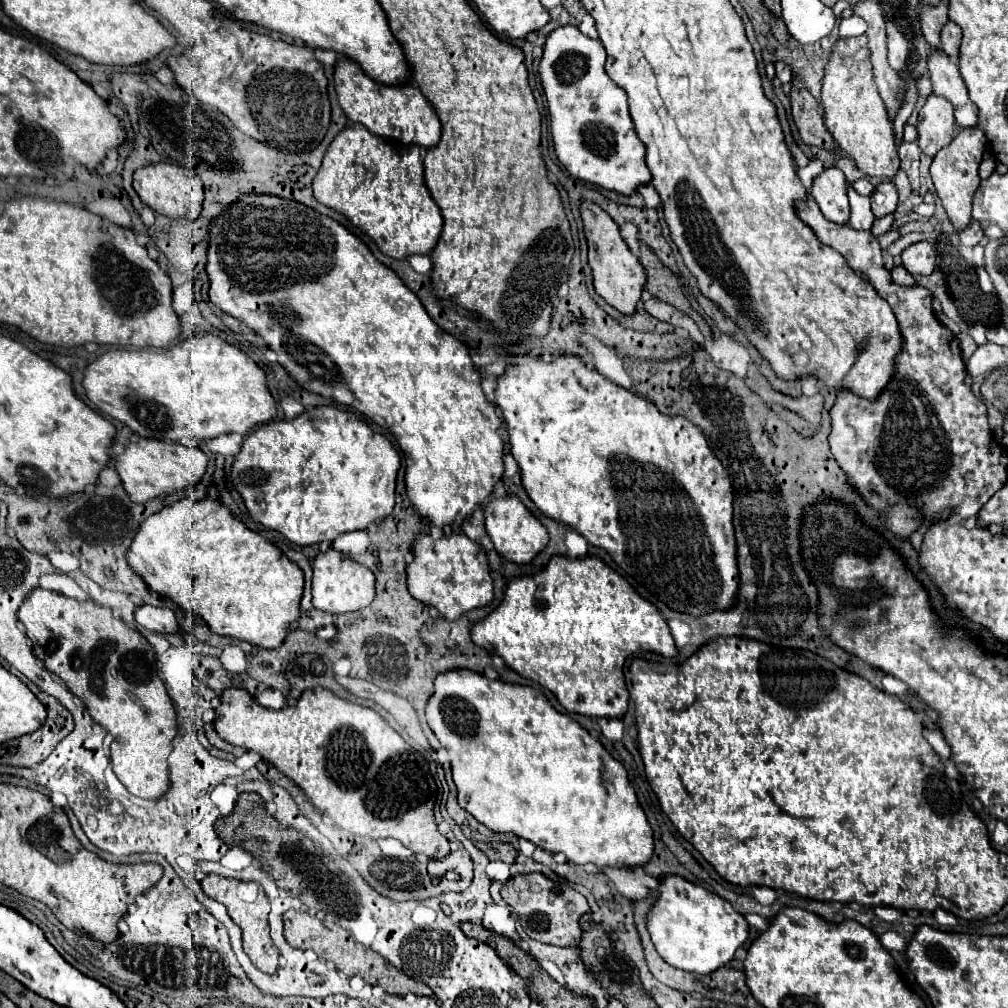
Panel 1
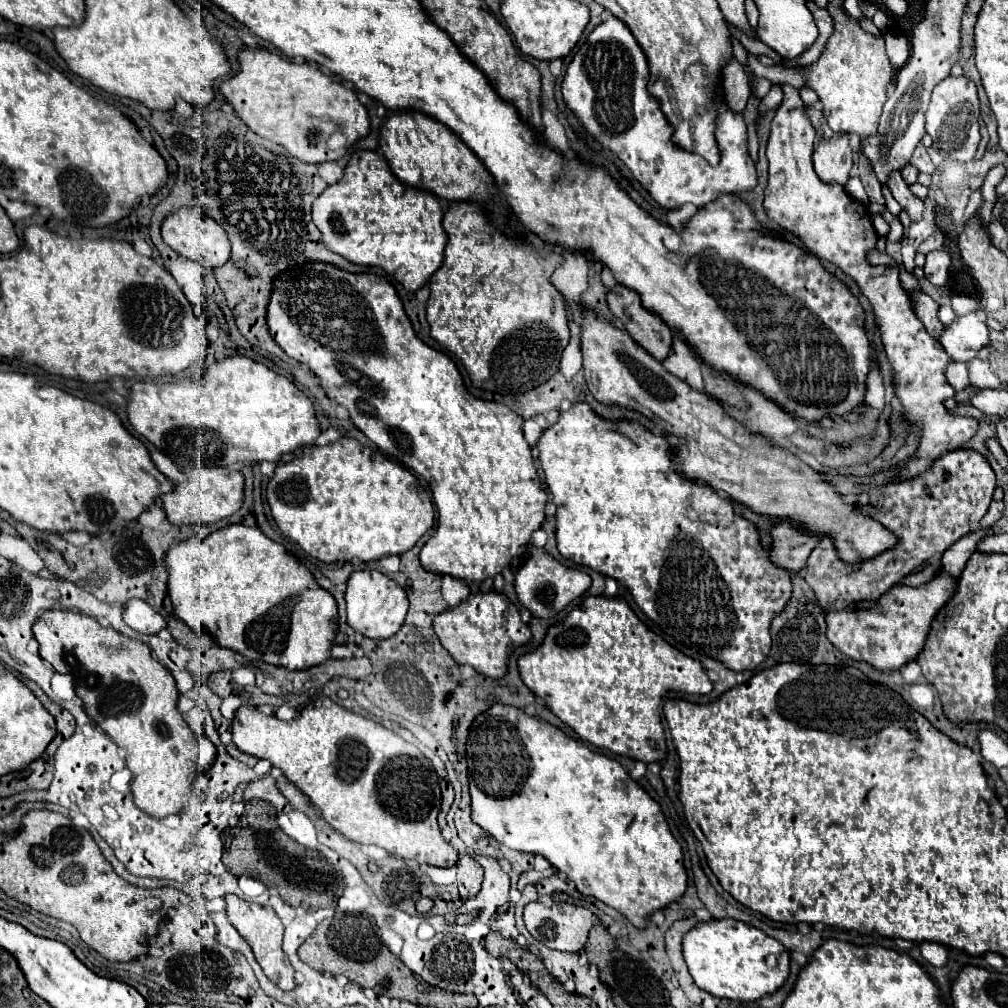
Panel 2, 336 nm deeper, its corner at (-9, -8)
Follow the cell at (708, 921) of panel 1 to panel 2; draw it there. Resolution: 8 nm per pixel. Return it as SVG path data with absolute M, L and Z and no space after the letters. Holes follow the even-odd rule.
M725 918L725 920L711 920L711 922L703 922L699 924L697 928L693 928L685 940L683 940L683 956L685 956L685 962L689 966L689 972L695 980L695 984L717 996L717 998L731 998L731 1000L741 1000L741 1002L755 1002L763 996L769 996L773 994L775 990L779 990L785 980L789 978L789 950L777 942L775 938L767 936L765 932L753 928L753 926L747 926L743 922L737 922L737 920L731 920L731 918ZM773 954L777 958L777 966L775 968L769 968L767 966L767 956Z

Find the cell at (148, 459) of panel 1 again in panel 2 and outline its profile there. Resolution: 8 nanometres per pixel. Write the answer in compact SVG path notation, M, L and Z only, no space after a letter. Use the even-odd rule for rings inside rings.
M193 468L185 470L185 474L189 482L177 484L173 492L161 496L161 506L171 524L213 524L221 518L229 518L241 508L245 488L245 478L241 472L227 468Z

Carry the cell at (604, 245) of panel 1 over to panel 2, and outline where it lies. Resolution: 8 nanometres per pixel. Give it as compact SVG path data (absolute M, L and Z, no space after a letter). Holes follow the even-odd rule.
M617 284L613 290L607 292L607 304L613 316L623 322L629 336L655 360L661 362L669 356L673 342L671 328L641 306L637 292Z

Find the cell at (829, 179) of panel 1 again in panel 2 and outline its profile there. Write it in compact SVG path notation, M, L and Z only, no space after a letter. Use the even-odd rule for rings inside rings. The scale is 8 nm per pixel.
M833 134L831 138L821 138L813 150L815 172L823 182L845 184L849 170L853 166L853 150L849 146L847 134Z

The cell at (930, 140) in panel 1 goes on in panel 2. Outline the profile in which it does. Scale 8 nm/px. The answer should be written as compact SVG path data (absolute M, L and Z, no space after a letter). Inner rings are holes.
M947 76L941 80L931 96L931 104L925 112L925 130L933 138L933 148L941 152L945 158L969 162L973 160L981 132L979 132L979 98L977 98L977 86L967 76Z

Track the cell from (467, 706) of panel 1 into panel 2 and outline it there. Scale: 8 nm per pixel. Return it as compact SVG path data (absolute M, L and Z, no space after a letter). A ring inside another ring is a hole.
M495 704L493 708L489 708L489 712L483 712L481 716L477 716L477 722L473 722L473 728L469 732L467 750L471 750L471 752L467 752L467 762L469 762L469 788L471 788L471 800L473 800L471 802L473 822L479 824L485 832L489 832L497 842L505 844L511 850L545 856L559 872L563 872L575 884L575 888L581 894L593 896L593 898L605 902L607 906L615 908L637 928L645 928L649 916L655 910L667 908L671 902L677 902L685 894L687 872L685 872L685 866L683 866L681 844L671 834L671 830L667 826L667 820L661 812L661 806L635 780L631 780L631 776L623 770L623 766L617 760L611 760L611 758L607 758L599 752L593 752L585 744L581 746L577 740L567 736L563 730L555 728L553 724L549 724L545 720L527 716L521 708L503 706L503 704Z

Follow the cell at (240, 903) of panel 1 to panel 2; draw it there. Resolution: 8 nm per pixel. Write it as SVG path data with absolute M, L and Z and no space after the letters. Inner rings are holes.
M233 894L225 896L227 900L227 916L229 916L229 922L235 926L235 930L245 938L245 942L251 946L253 954L255 954L255 960L259 962L259 966L263 968L265 976L277 984L281 990L289 992L295 988L295 978L293 978L293 966L289 964L285 952L281 950L281 942L283 942L283 924L279 920L279 916L273 912L273 908L265 908L261 904L251 904L251 902L245 902Z

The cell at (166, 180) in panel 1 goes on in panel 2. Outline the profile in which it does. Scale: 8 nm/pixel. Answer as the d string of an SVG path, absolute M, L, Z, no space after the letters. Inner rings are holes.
M179 208L177 212L169 214L165 220L163 220L163 226L161 226L161 232L163 232L163 240L183 258L189 258L193 262L197 262L201 268L205 270L213 270L213 268L219 268L223 266L229 256L231 256L231 246L229 246L229 238L225 234L225 230L215 222L215 220L209 220L207 216L203 216L199 210L195 208Z

